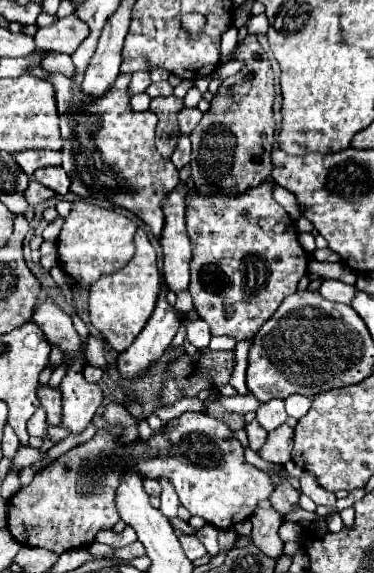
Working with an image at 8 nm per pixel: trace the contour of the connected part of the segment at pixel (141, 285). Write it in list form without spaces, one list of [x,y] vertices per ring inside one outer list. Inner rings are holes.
[[[138,228],[134,244],[136,254],[122,270],[106,274],[96,280],[94,286],[90,286],[90,322],[100,332],[100,336],[118,352],[124,352],[146,326],[148,318],[152,316],[162,280],[156,264],[156,250],[150,244],[144,228]]]

